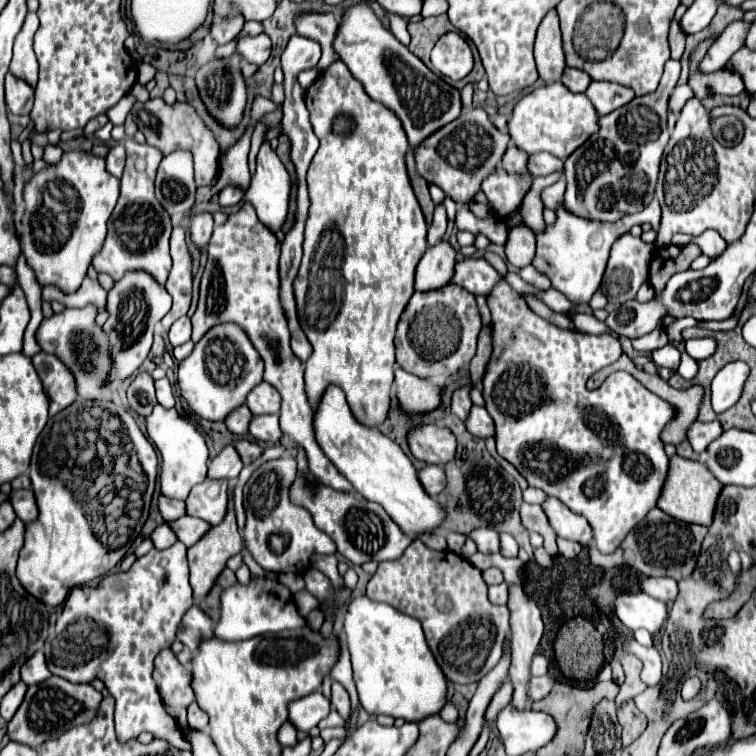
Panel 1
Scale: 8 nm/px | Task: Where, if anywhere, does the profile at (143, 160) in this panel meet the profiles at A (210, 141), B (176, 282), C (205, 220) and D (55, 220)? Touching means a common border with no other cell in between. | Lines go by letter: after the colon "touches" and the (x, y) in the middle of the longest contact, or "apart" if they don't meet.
A: touches (155, 148)
B: touches (170, 255)
C: apart
D: touches (107, 221)

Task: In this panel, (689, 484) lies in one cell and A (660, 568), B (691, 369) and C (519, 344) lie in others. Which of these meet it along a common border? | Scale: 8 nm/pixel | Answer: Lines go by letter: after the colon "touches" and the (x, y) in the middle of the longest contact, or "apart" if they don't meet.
A: touches (680, 520)
B: apart
C: touches (664, 483)

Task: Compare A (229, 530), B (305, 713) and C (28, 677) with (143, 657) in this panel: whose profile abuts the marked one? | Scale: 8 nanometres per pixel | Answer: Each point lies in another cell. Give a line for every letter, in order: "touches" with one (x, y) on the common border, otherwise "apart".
A: touches (189, 576)
B: apart
C: touches (46, 662)

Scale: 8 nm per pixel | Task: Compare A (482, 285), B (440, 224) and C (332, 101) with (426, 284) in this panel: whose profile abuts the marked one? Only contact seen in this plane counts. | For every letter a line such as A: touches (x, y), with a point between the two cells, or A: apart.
A: touches (454, 271)
B: touches (436, 243)
C: touches (416, 267)

